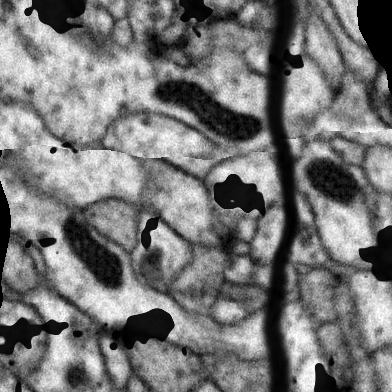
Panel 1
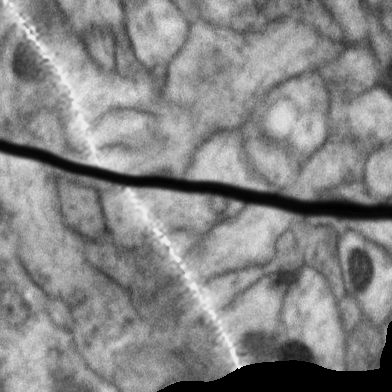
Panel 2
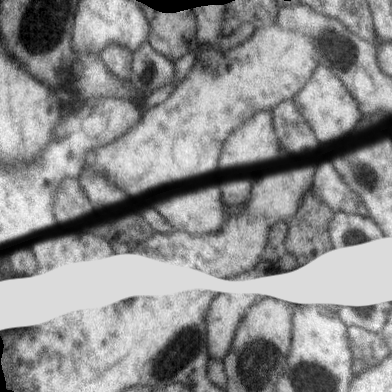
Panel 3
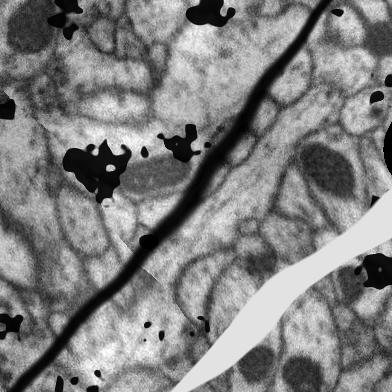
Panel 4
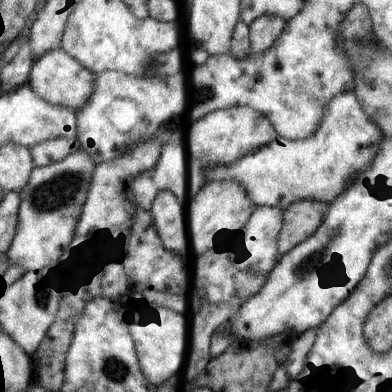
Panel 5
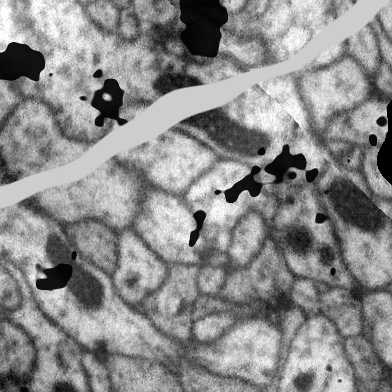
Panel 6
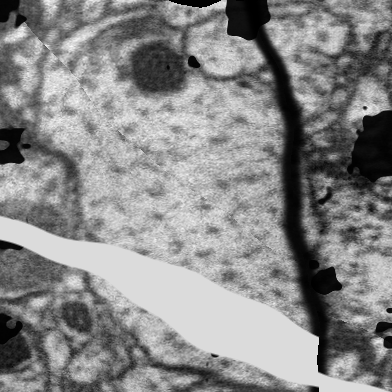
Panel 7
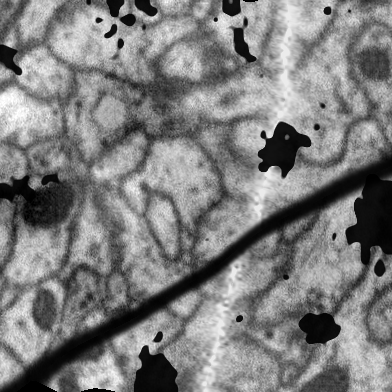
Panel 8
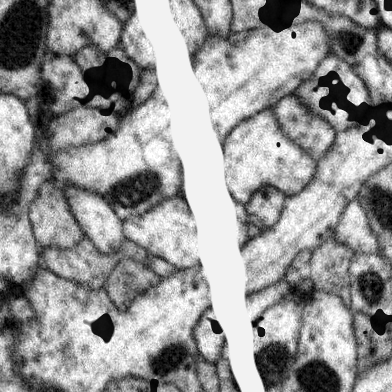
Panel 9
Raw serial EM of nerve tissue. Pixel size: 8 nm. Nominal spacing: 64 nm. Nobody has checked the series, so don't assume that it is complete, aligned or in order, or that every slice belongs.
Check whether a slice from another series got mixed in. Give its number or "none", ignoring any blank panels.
7

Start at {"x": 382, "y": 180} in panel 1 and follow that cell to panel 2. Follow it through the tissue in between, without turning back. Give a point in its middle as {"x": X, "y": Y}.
{"x": 387, "y": 171}

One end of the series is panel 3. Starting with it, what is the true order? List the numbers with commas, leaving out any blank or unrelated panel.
3, 9, 4, 2, 8, 5, 6, 1

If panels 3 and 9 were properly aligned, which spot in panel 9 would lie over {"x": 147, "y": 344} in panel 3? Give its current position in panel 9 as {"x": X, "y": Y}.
{"x": 140, "y": 343}

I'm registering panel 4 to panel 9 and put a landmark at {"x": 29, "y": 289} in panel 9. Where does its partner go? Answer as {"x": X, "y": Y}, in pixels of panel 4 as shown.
{"x": 59, "y": 297}

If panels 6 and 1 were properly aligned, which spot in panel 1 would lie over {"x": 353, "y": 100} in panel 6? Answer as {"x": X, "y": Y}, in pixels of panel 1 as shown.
{"x": 317, "y": 100}

